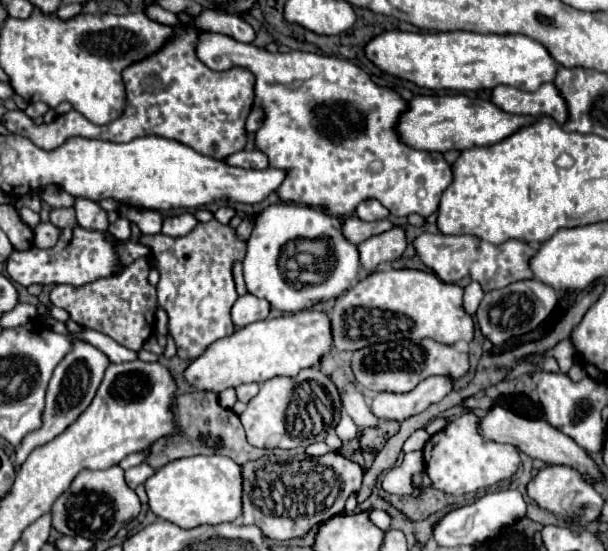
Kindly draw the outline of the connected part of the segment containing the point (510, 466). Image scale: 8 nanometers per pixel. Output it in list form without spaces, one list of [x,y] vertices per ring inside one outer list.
[[[461,414],[453,418],[441,432],[433,434],[423,448],[425,472],[437,490],[447,494],[479,492],[489,484],[511,478],[519,468],[519,450],[511,444],[497,444],[481,440],[475,432],[475,414]]]

